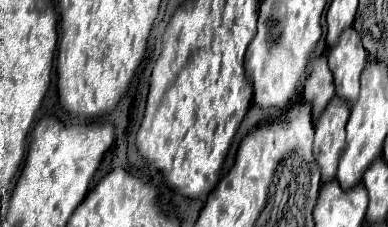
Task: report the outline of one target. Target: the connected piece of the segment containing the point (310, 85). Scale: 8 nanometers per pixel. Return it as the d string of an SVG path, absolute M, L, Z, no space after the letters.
M325 55L315 57L309 61L307 69L307 79L303 85L303 99L313 105L313 117L317 119L325 105L331 101L335 95L335 85L333 85L333 73L327 67Z

